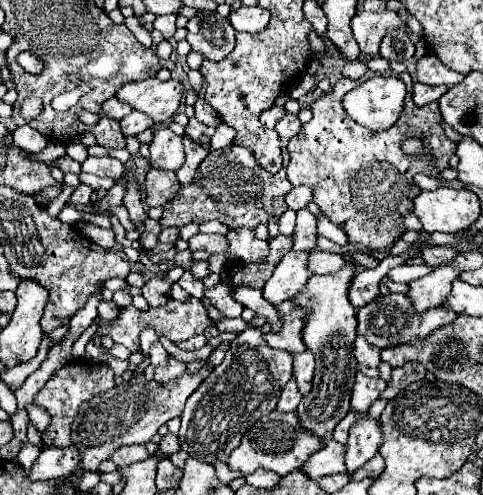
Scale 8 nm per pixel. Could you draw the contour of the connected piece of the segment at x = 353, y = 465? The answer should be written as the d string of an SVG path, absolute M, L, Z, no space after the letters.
M368 415L358 419L352 425L346 443L346 473L352 475L354 471L358 471L358 467L370 461L378 453L380 443L382 443L380 423L370 419Z

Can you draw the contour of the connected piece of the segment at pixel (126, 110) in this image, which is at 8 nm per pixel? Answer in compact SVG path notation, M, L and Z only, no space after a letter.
M116 97L108 99L104 105L102 105L102 113L100 115L106 115L106 117L112 117L112 119L122 119L126 115L130 115L134 109L128 107L126 103L120 103Z

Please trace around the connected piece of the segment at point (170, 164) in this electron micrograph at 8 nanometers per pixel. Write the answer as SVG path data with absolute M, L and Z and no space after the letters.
M170 127L154 131L150 141L150 165L156 169L176 171L184 163L182 137L178 137Z

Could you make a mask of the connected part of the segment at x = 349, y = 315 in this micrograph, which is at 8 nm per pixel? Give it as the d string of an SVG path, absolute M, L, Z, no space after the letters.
M340 269L332 275L312 275L304 285L304 291L298 291L298 295L292 297L292 303L296 307L308 311L308 319L304 319L302 339L306 349L316 355L314 385L312 391L302 397L296 415L302 427L320 435L320 439L330 437L334 427L348 415L354 375L358 371L356 357L352 355L356 339L356 309L348 301L348 283L352 283L352 279L354 269Z

